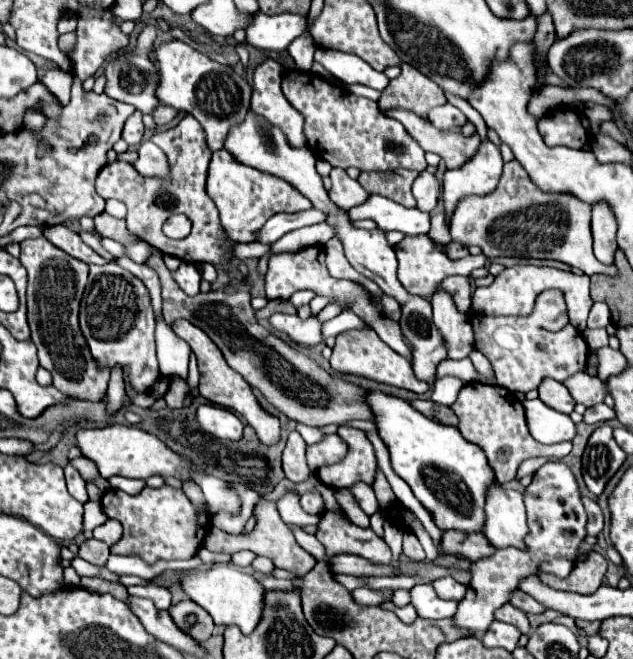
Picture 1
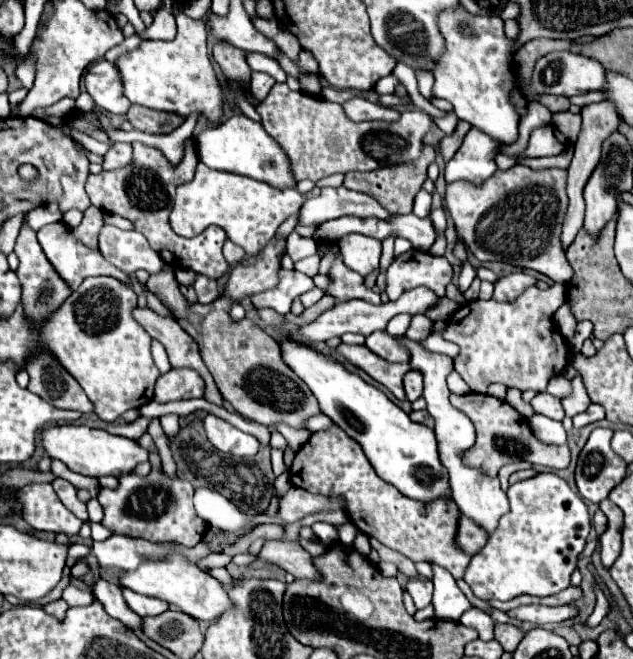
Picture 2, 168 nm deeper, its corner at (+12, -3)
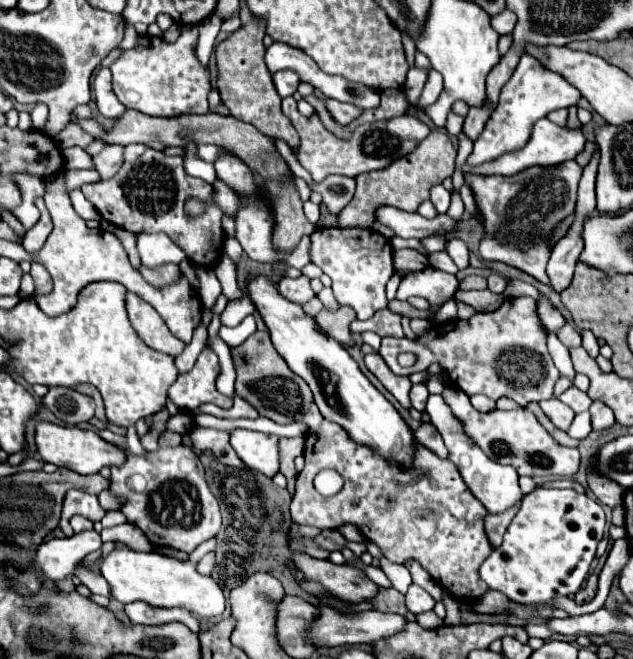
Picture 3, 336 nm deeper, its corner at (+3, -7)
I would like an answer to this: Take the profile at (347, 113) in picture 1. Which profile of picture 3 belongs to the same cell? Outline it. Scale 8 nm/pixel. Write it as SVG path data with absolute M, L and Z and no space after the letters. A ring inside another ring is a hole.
M293 97L283 99L283 113L291 119L291 123L301 139L301 145L299 145L295 157L311 173L315 183L321 183L329 175L357 177L361 173L379 171L379 169L391 165L393 161L397 161L399 157L415 151L415 147L429 135L429 127L423 121L419 121L413 115L401 115L401 117L393 117L389 121L373 121L373 123L359 125L353 131L353 137L349 141L343 141L323 127L317 113L313 113L311 117L301 115L297 109L297 101Z

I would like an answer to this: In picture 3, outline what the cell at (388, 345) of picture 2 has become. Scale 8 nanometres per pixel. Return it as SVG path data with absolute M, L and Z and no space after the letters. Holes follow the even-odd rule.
M533 297L505 299L503 305L489 313L475 313L471 319L457 319L449 323L435 323L425 335L415 341L405 337L383 337L381 357L399 375L411 375L425 371L431 363L441 363L449 381L467 395L483 393L491 399L511 397L519 405L529 401L551 399L553 385L559 379L559 371L547 351L547 333L537 317L537 303ZM409 351L417 357L415 365L399 367L397 355Z

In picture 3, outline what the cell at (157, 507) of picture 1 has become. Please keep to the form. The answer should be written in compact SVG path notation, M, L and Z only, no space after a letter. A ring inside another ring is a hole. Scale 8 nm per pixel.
M185 443L147 453L145 457L127 451L127 461L121 467L111 467L109 493L123 499L121 513L129 523L137 525L155 547L169 545L191 553L221 529L219 503L205 483L197 453Z

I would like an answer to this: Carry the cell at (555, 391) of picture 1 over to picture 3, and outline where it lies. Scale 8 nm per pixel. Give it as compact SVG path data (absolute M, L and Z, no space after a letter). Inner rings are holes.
M547 399L547 401L541 401L539 405L541 405L543 413L553 421L555 427L559 427L563 431L567 431L571 427L575 413L573 413L573 409L569 405L561 403L559 399Z

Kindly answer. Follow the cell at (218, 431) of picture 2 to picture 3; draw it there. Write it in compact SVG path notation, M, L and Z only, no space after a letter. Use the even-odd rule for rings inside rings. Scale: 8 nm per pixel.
M233 429L231 431L231 447L237 451L239 459L269 477L279 471L279 451L277 451L277 435L267 435L259 431Z

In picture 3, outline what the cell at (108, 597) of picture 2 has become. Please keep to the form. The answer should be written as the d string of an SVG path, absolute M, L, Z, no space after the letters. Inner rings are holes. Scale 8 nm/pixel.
M75 567L75 575L79 577L79 581L83 585L89 587L91 593L95 595L103 595L103 597L109 597L111 595L111 587L109 583L105 581L105 577L97 571L89 571L89 569L81 569L81 567Z

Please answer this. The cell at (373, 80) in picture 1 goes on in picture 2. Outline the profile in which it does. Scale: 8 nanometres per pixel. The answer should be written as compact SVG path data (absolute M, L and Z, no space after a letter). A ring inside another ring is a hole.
M388 75L388 77L380 79L380 81L374 85L374 93L378 93L378 95L392 95L392 93L396 91L398 83L400 83L400 81L398 81L394 75Z

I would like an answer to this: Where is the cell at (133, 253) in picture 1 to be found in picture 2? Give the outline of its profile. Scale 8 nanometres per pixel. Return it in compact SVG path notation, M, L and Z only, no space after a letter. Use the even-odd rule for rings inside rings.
M104 225L98 235L98 245L102 255L128 275L140 267L148 273L158 273L164 265L160 255L152 251L144 235L138 231L122 231L118 227Z

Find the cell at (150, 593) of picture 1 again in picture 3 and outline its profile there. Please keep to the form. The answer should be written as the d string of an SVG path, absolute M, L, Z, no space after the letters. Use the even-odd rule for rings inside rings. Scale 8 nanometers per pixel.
M133 601L125 605L125 613L129 615L131 623L141 623L141 625L161 625L161 623L171 623L179 621L185 623L191 631L199 631L199 619L195 619L189 611L179 609L179 607L153 607L145 601Z

